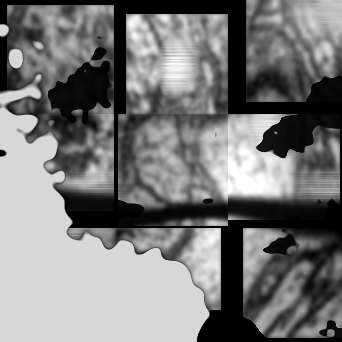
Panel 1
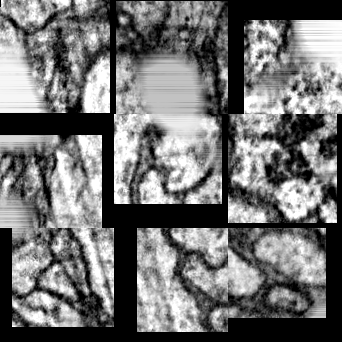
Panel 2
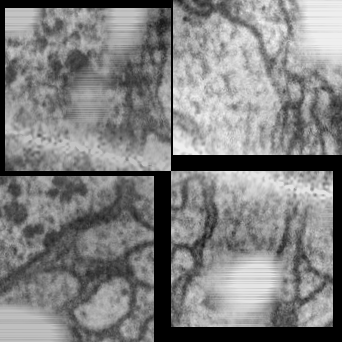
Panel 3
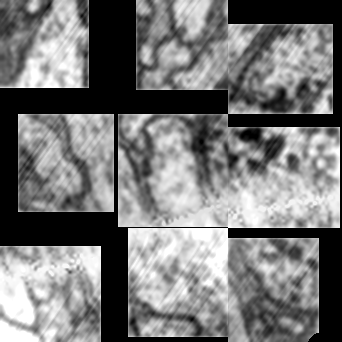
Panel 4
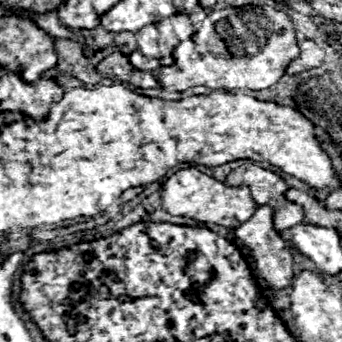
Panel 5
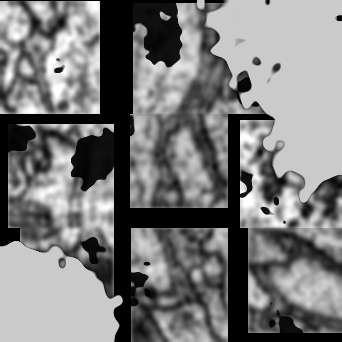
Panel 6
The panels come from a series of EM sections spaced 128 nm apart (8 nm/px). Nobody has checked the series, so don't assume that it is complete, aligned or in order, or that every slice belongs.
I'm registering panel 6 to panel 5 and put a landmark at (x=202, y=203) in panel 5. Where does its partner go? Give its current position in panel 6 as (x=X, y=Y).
(x=197, y=159)

